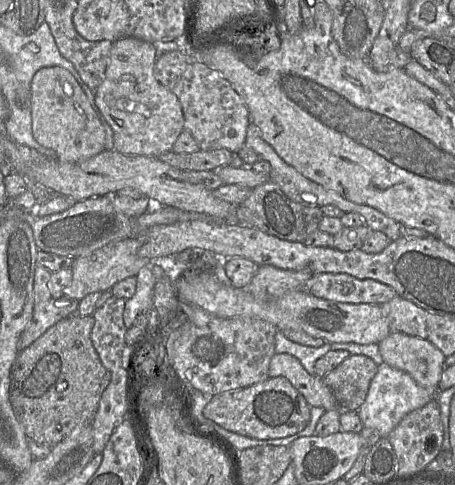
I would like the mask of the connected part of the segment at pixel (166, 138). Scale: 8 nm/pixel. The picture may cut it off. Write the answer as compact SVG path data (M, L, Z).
M134 37L113 42L105 79L95 90L95 103L113 130L114 149L122 154L158 157L172 150L184 129L182 106L154 76L158 53L154 43Z

